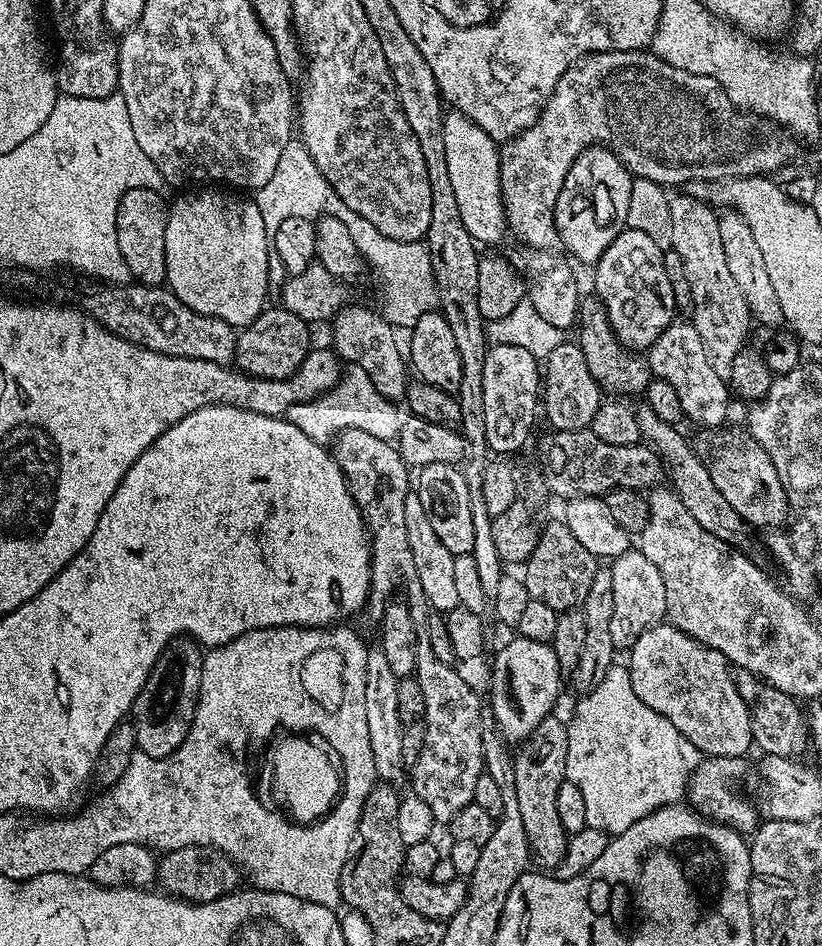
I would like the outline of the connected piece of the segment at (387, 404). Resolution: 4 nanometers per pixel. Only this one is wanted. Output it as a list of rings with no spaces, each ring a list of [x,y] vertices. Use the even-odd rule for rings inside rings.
[[[351,364],[345,367],[345,370],[341,373],[339,383],[334,388],[331,388],[328,392],[323,392],[319,397],[310,400],[308,403],[295,404],[287,411],[284,418],[292,425],[298,426],[308,438],[312,438],[322,445],[331,443],[336,436],[346,429],[363,430],[376,438],[392,442],[400,435],[404,421],[403,411],[401,410],[401,414],[397,407],[399,405],[395,401],[389,400],[376,390],[376,386],[370,380],[366,370],[363,370],[358,364]]]

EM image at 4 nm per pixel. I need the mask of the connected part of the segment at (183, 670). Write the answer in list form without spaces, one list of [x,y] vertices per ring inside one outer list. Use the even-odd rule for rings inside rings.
[[[177,638],[166,646],[158,662],[154,662],[154,670],[150,670],[150,678],[146,678],[146,686],[133,702],[130,713],[139,751],[160,760],[182,746],[194,722],[196,699],[202,686],[203,661],[201,645],[191,638]]]

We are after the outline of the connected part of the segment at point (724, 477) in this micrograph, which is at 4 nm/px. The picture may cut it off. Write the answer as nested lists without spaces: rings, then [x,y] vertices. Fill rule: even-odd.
[[[728,427],[700,428],[696,440],[694,436],[696,454],[708,467],[714,486],[722,490],[722,498],[726,498],[726,502],[730,502],[730,506],[738,510],[745,525],[779,529],[789,519],[790,513],[786,492],[780,481],[780,475],[776,473],[774,462],[770,462],[766,450],[762,450],[762,446],[751,436],[743,431],[735,432]]]

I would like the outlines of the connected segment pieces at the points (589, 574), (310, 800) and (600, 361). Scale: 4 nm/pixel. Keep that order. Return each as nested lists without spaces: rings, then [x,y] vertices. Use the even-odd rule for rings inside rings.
[[[556,518],[545,528],[543,525],[539,529],[534,550],[522,565],[522,579],[528,591],[528,599],[546,602],[550,610],[559,614],[584,605],[586,593],[590,591],[597,571],[598,557],[578,543],[578,538],[570,534],[570,526],[566,526],[563,519]]]
[[[300,734],[283,735],[268,746],[270,748],[262,766],[262,778],[270,786],[273,798],[297,823],[315,823],[323,819],[339,799],[342,787],[342,778],[333,759],[331,762],[324,754],[325,749],[314,743]]]
[[[595,294],[585,295],[580,302],[578,329],[580,337],[578,343],[582,354],[586,358],[586,366],[590,366],[590,374],[600,383],[605,393],[615,394],[620,398],[647,393],[648,383],[654,379],[647,355],[627,348],[618,338],[618,334],[610,326],[610,318],[606,314],[604,301]]]

